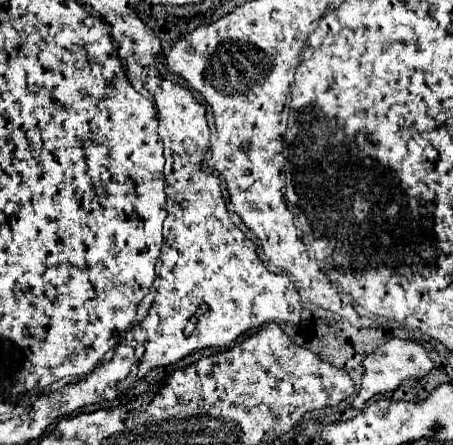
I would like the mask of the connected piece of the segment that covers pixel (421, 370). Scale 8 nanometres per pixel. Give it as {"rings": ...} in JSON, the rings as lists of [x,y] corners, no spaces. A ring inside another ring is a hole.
{"rings":[[[390,339],[384,345],[380,345],[374,353],[370,353],[364,359],[364,377],[362,377],[362,389],[356,395],[356,399],[352,401],[354,409],[362,409],[364,403],[368,399],[372,399],[378,393],[390,393],[396,391],[406,379],[422,379],[426,377],[432,369],[436,369],[436,365],[432,363],[432,359],[428,357],[426,349],[414,341],[406,341],[406,339]]]}

